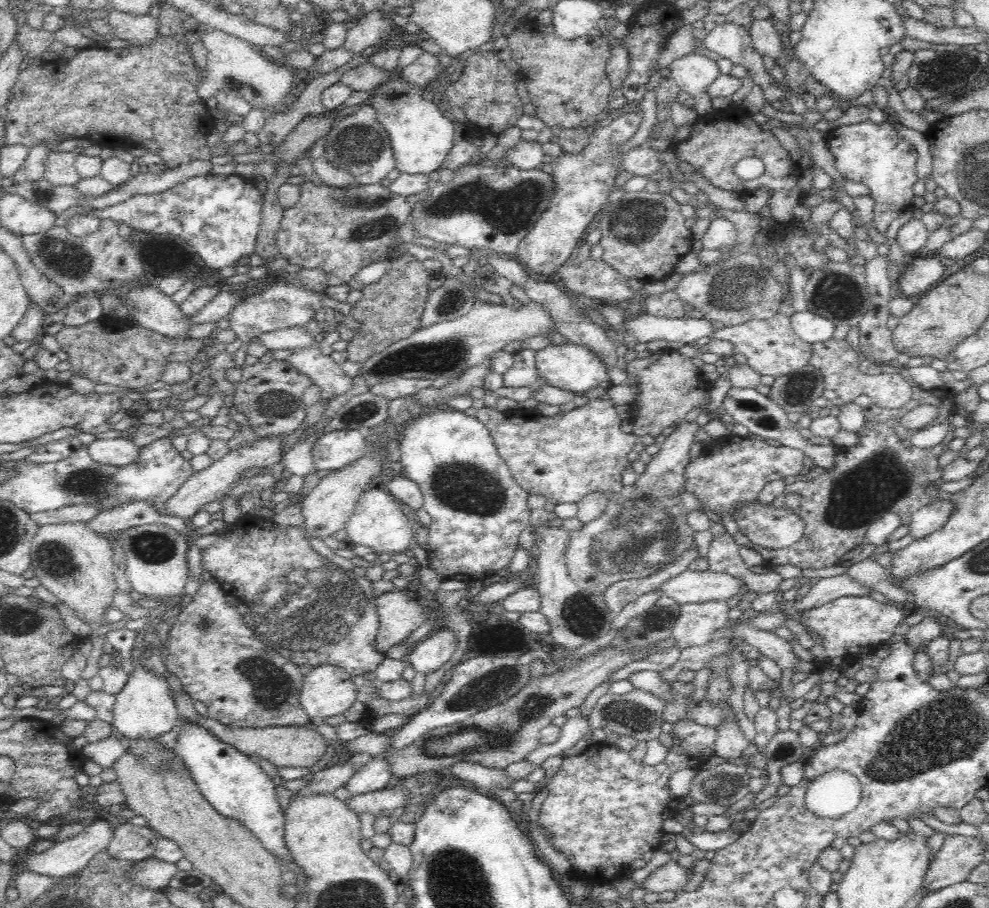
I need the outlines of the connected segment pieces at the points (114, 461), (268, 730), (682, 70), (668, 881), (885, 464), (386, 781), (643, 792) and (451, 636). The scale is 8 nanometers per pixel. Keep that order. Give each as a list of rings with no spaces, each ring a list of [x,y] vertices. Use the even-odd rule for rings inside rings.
[[[92,437],[86,440],[88,454],[100,464],[127,466],[132,464],[138,455],[138,449],[128,439],[96,440]]]
[[[175,694],[175,702],[179,717],[186,718],[189,721],[197,722],[206,730],[209,730],[214,736],[217,736],[222,742],[232,745],[236,750],[246,754],[248,757],[267,760],[270,764],[285,768],[310,768],[316,764],[326,750],[327,741],[319,733],[310,729],[308,725],[304,726],[275,726],[258,728],[238,728],[226,726],[210,717],[204,717],[198,713],[192,706],[192,698],[187,694]]]
[[[688,53],[676,59],[670,67],[669,77],[680,86],[680,90],[692,95],[691,108],[699,116],[715,110],[708,87],[721,75],[716,61],[704,54]]]
[[[674,860],[656,869],[643,883],[647,892],[683,890],[690,878],[690,868],[685,868]]]
[[[912,384],[913,398],[902,408],[896,410],[885,409],[872,404],[871,398],[862,394],[853,402],[856,403],[865,414],[866,426],[858,434],[860,444],[846,449],[837,447],[835,451],[835,467],[817,478],[795,481],[785,486],[785,491],[773,505],[786,506],[785,496],[798,494],[800,504],[791,508],[794,514],[798,514],[806,523],[804,536],[787,549],[770,550],[758,545],[753,545],[746,536],[738,533],[735,536],[739,548],[752,548],[764,558],[764,565],[769,567],[796,566],[802,570],[820,570],[821,568],[836,567],[836,562],[846,556],[847,552],[854,550],[866,542],[866,533],[870,523],[880,520],[887,512],[892,512],[901,518],[902,524],[909,524],[912,515],[932,500],[940,497],[938,487],[930,482],[938,480],[942,471],[938,469],[938,456],[947,450],[948,443],[954,439],[954,426],[946,425],[948,416],[956,412],[954,402],[955,392],[950,386],[943,388],[924,390],[918,385]],[[930,403],[939,408],[939,415],[934,424],[946,425],[948,433],[940,444],[928,449],[914,447],[911,438],[914,432],[901,426],[901,418],[914,407]]]
[[[386,754],[370,760],[364,768],[355,773],[349,780],[342,786],[350,794],[366,794],[374,791],[382,790],[394,782],[394,777],[391,776],[389,764],[385,760]]]
[[[684,718],[672,722],[672,745],[667,758],[657,766],[647,766],[631,760],[627,752],[616,746],[606,745],[602,748],[590,746],[579,756],[564,758],[557,772],[550,776],[546,785],[546,799],[543,802],[539,822],[552,833],[551,844],[558,852],[570,858],[572,871],[584,875],[587,882],[603,884],[617,879],[634,860],[642,859],[646,852],[659,848],[664,833],[662,825],[665,820],[678,814],[680,797],[669,789],[669,781],[674,774],[687,769],[698,770],[712,757],[718,756],[715,742],[717,729],[704,727],[692,719]]]
[[[441,624],[438,632],[430,634],[426,640],[418,642],[408,651],[406,663],[410,663],[417,672],[428,675],[441,668],[451,659],[458,646],[457,635]]]

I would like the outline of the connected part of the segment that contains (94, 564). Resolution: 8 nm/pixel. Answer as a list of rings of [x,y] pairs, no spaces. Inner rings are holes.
[[[58,523],[57,525],[39,525],[33,536],[30,552],[34,577],[44,586],[58,602],[64,603],[74,611],[80,621],[88,624],[92,631],[108,624],[106,611],[112,608],[115,594],[118,592],[114,580],[116,566],[113,561],[113,550],[110,537],[105,537],[84,527],[84,523]]]

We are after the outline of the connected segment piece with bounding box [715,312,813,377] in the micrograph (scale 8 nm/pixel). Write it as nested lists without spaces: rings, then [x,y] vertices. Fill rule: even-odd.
[[[776,313],[772,318],[754,318],[736,326],[727,326],[715,332],[715,338],[732,342],[735,350],[746,356],[750,365],[761,376],[784,376],[810,367],[813,355],[812,344],[800,340],[791,327],[791,320],[784,313]]]

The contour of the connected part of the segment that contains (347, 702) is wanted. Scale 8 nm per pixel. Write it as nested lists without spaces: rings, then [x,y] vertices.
[[[318,666],[303,680],[300,705],[310,721],[341,715],[357,700],[352,675],[338,666]]]

